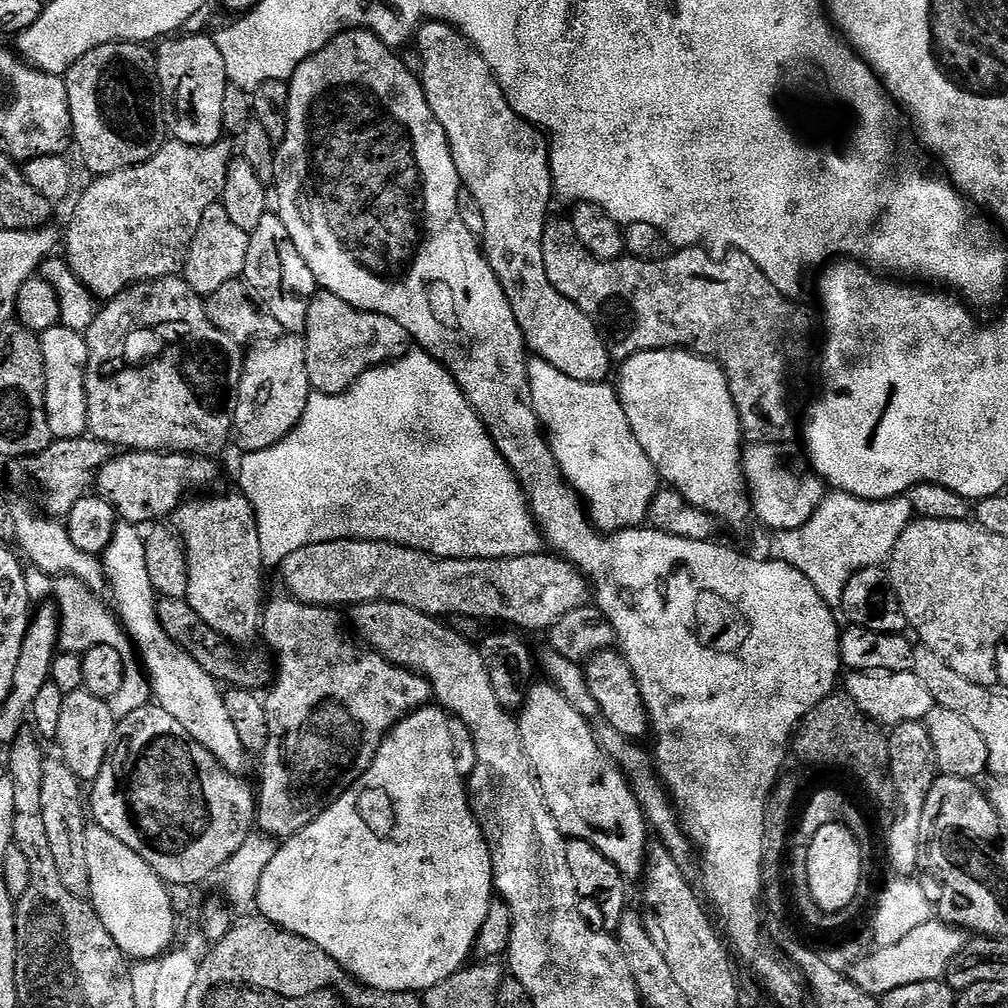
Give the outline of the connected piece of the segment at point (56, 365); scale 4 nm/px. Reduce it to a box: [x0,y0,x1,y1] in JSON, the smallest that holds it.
[39,326,88,440]

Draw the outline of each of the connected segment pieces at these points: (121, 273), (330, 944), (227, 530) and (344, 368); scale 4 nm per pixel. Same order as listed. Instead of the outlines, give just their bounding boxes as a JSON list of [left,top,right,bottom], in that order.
[[62,142,234,301],[255,706,494,994],[170,490,266,646],[302,290,410,396]]

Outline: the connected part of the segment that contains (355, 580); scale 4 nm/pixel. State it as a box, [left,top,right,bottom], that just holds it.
[282,540,590,633]

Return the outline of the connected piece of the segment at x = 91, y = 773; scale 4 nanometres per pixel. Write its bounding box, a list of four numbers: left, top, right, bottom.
[56,690,118,782]

